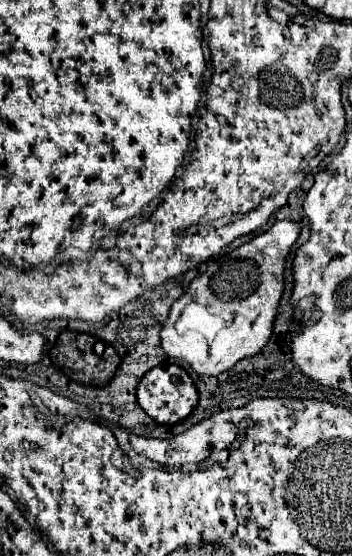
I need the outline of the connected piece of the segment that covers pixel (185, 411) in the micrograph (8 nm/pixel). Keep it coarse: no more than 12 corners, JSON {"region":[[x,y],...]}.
{"region":[[182,367],[142,377],[138,403],[156,423],[174,425],[198,405]]}

